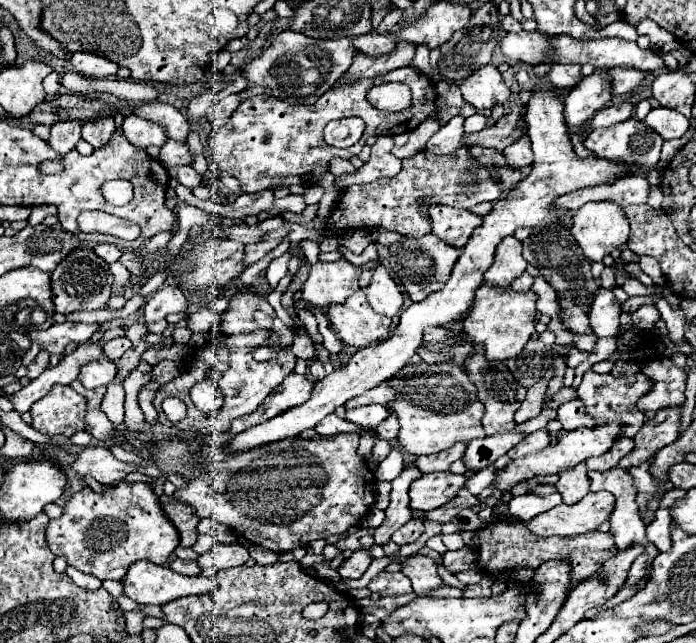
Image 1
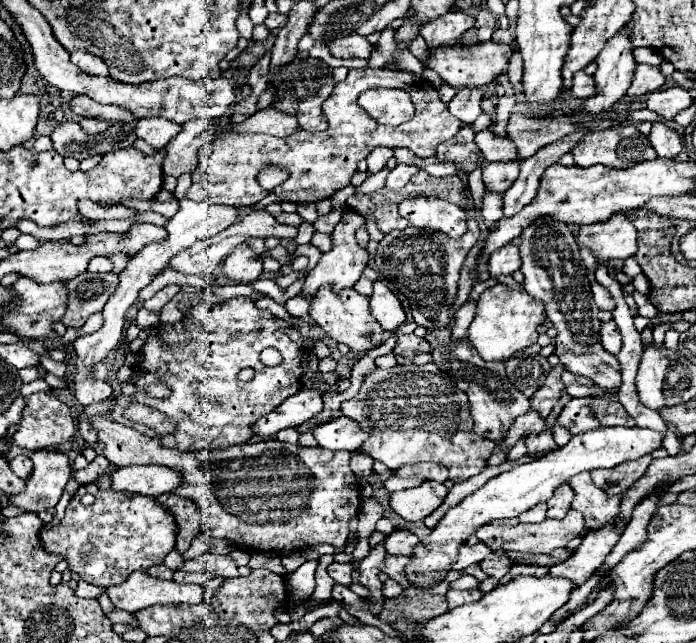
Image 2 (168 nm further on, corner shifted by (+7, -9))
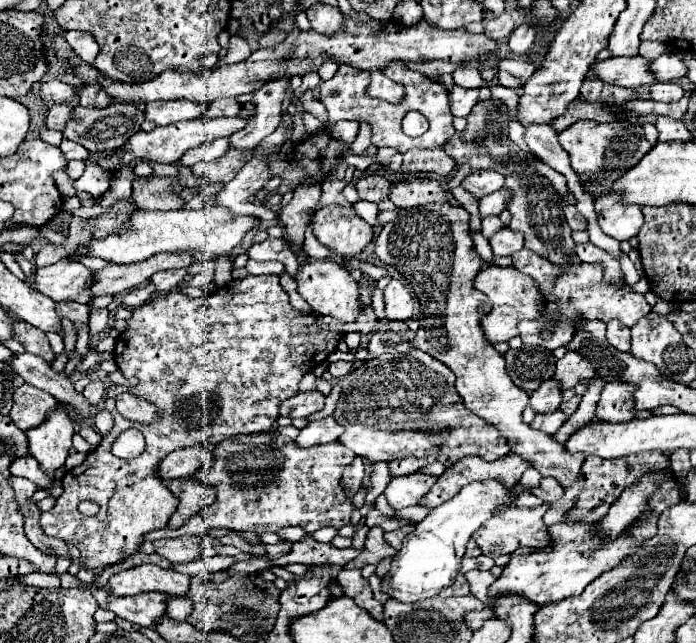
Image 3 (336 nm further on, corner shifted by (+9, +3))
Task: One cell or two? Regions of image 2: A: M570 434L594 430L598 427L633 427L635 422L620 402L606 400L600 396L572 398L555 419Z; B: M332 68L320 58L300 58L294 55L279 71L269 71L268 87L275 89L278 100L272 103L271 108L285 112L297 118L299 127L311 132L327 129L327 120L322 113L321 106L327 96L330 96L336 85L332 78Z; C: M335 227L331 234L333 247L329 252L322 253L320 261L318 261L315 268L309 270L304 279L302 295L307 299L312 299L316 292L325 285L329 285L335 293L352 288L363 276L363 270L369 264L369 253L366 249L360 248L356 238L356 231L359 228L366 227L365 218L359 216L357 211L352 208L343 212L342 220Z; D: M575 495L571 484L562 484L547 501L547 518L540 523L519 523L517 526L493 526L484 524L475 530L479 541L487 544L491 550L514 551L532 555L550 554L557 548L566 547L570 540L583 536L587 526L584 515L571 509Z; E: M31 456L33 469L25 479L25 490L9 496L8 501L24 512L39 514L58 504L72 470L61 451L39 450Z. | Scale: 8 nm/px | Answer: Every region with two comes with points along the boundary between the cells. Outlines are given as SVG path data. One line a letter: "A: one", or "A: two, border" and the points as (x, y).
A: two, border (587, 398), (586, 404), (588, 409), (600, 425)
B: one
C: one
D: two, border (571, 509), (560, 518), (547, 517)
E: one

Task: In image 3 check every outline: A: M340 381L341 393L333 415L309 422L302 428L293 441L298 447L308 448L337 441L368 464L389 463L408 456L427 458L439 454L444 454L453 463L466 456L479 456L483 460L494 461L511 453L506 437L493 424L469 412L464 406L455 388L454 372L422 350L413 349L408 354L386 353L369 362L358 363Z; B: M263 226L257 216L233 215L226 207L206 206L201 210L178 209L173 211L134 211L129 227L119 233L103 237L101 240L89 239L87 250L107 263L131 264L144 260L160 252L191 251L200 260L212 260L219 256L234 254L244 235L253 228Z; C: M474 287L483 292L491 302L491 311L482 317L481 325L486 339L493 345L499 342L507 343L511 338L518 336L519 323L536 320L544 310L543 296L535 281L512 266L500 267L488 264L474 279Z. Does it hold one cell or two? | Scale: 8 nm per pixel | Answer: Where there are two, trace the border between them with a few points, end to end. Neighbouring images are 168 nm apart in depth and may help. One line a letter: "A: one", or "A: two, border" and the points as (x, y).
A: two, border (333, 415), (332, 417), (344, 429), (337, 440)
B: one
C: one

